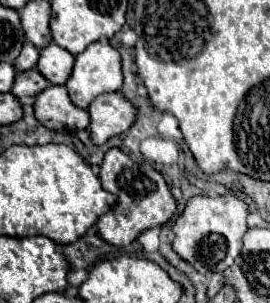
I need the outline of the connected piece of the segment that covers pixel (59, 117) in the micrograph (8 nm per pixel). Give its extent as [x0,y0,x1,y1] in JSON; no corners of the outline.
[36,86,90,132]

